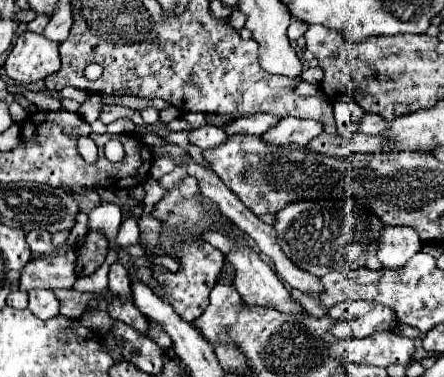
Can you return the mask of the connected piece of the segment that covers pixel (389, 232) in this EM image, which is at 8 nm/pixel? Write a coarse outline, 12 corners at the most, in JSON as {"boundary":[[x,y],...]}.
{"boundary":[[384,227],[378,259],[404,269],[422,241],[412,227]]}

